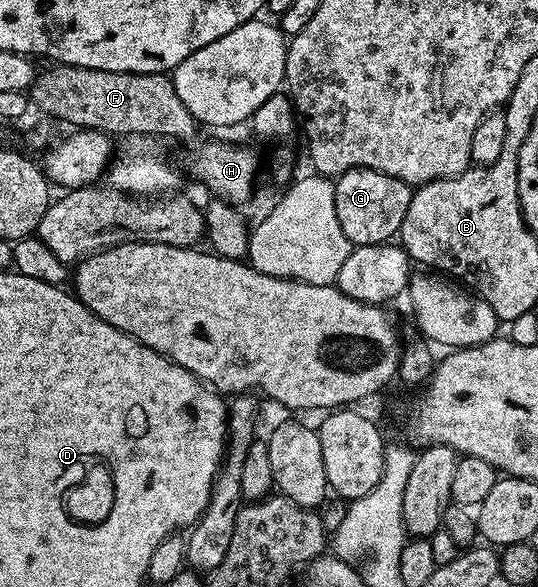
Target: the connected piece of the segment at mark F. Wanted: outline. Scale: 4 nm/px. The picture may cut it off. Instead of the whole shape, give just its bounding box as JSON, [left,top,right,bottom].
[30,64,198,142]

